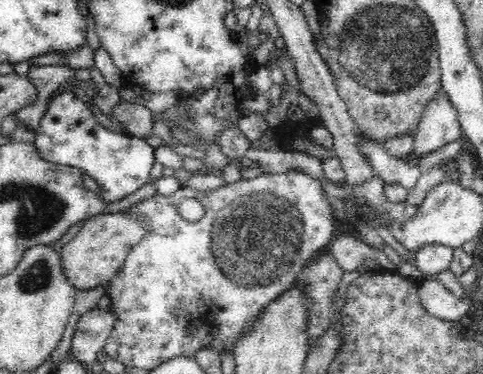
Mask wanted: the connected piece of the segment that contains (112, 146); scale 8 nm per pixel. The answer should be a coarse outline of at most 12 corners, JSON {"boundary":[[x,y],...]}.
{"boundary":[[73,90],[52,96],[35,146],[80,168],[104,202],[150,182],[153,141],[110,132]]}

